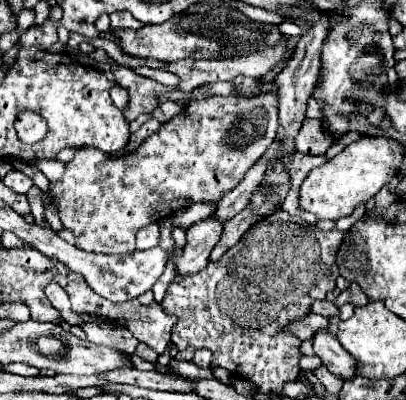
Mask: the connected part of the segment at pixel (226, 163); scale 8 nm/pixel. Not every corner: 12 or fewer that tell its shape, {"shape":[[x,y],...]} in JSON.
{"shape":[[277,96],[191,102],[135,152],[79,148],[53,202],[129,254],[217,202],[273,142]]}

